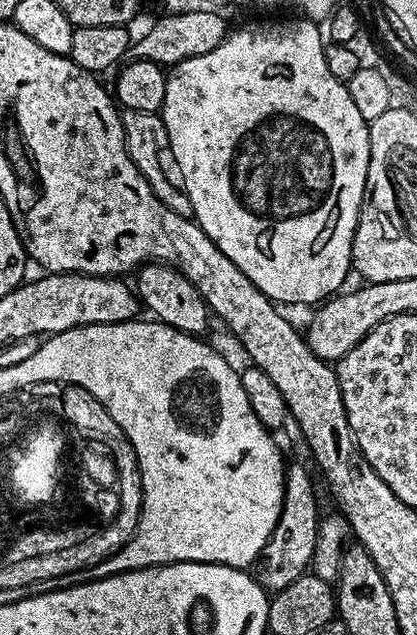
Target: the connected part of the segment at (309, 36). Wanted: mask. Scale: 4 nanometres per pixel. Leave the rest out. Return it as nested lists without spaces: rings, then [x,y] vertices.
[[[305,18],[290,19],[294,20],[286,20],[283,24],[278,25],[266,24],[263,26],[262,32],[258,28],[242,28],[239,32],[231,31],[223,44],[216,46],[216,50],[208,50],[208,54],[200,54],[196,58],[188,58],[184,62],[173,65],[173,67],[169,69],[166,78],[166,93],[164,94],[164,102],[162,103],[160,115],[164,126],[168,130],[170,153],[174,156],[176,172],[180,177],[181,187],[186,189],[188,202],[192,202],[192,210],[194,211],[192,219],[194,223],[202,227],[204,234],[208,234],[208,238],[212,238],[212,242],[216,242],[218,249],[228,258],[232,258],[232,262],[236,262],[236,266],[239,270],[241,270],[269,300],[275,301],[282,306],[285,306],[285,304],[312,304],[311,306],[314,306],[319,302],[325,301],[327,298],[333,297],[335,293],[341,289],[338,287],[345,282],[346,275],[351,275],[352,272],[350,251],[352,250],[352,242],[354,241],[354,231],[358,225],[358,215],[362,209],[362,200],[366,197],[366,175],[368,174],[368,162],[370,161],[370,125],[367,120],[360,118],[360,110],[356,110],[356,105],[352,102],[352,94],[348,94],[345,83],[336,79],[332,74],[332,70],[328,70],[324,39],[322,40],[322,32],[318,29],[321,27],[319,27],[315,21]]]

